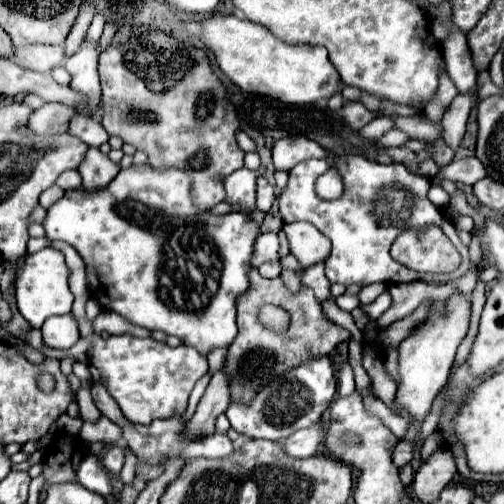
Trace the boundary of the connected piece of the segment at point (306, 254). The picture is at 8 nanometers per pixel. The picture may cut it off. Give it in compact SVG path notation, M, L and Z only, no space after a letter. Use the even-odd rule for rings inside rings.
M308 222L284 224L284 232L288 236L290 250L298 258L302 268L324 262L330 256L332 250L330 240L324 234L320 234L312 224Z

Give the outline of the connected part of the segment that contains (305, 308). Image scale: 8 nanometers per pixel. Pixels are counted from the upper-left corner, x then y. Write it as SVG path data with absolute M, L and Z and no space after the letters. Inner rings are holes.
M250 268L250 288L238 298L238 336L230 344L226 356L226 372L230 378L230 394L236 402L248 402L254 394L272 378L282 372L306 362L308 358L330 354L340 342L350 340L350 332L342 326L328 320L322 310L322 304L314 298L314 292L308 286L300 286L298 292L290 292L284 280L278 276L274 280L262 278L256 268ZM264 304L278 306L286 310L292 318L286 334L274 334L274 330L266 330L262 322L258 322L258 310Z

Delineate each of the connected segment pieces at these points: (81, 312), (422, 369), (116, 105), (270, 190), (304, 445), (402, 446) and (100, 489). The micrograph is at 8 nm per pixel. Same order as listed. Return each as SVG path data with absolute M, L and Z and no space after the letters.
M50 242L50 246L66 256L66 266L70 270L69 286L74 295L72 314L78 320L80 336L90 338L93 344L89 362L92 380L106 386L108 394L116 400L122 414L134 424L148 426L152 420L182 414L188 406L188 396L194 384L208 372L206 356L198 354L198 350L194 350L192 346L170 348L166 342L156 342L154 338L136 338L132 334L120 334L103 339L100 335L95 335L92 332L92 322L85 314L90 293L87 280L84 280L86 274L80 254L66 242Z
M458 292L446 300L446 312L442 318L430 318L412 336L398 346L398 392L394 398L394 412L406 412L410 422L424 422L434 398L448 380L458 344L468 332L470 320L470 296Z
M124 26L116 32L114 40L112 40L112 46L100 54L100 60L98 60L98 72L100 72L100 84L102 84L102 126L104 130L110 134L110 136L120 136L124 142L128 144L134 144L138 150L144 150L148 154L148 160L152 166L156 168L162 168L162 166L178 166L182 170L186 170L194 184L192 184L192 198L194 198L194 204L200 208L200 210L210 210L214 208L216 204L220 204L226 196L224 192L224 184L218 180L220 176L228 176L232 174L234 170L242 168L244 162L244 152L240 150L240 146L236 144L236 130L238 130L238 118L236 118L236 110L234 106L228 102L226 98L226 88L224 84L212 74L210 70L210 62L208 62L208 54L206 50L200 50L200 48L184 48L184 44L178 44L174 38L166 36L164 32L158 32L158 30L144 30L144 28L130 28L130 26Z
M258 178L256 182L256 208L262 212L268 212L274 202L274 186L266 178Z
M316 422L314 426L306 428L306 430L298 430L294 432L290 438L286 438L282 442L282 448L286 450L286 454L294 456L294 458L308 458L316 454L316 448L320 446L320 442L324 440L326 432L324 432L324 422Z
M398 442L396 444L396 448L394 448L394 452L392 452L392 462L398 466L398 468L402 468L406 462L410 462L412 460L412 450L414 450L414 442Z
M94 454L84 456L84 460L82 460L80 466L78 466L78 474L76 474L76 476L78 476L78 482L80 482L84 488L88 488L88 490L92 490L92 492L98 492L98 494L102 494L102 496L110 494L110 490L112 490L112 486L110 486L110 476L108 476L108 472L102 468L98 456L94 456Z

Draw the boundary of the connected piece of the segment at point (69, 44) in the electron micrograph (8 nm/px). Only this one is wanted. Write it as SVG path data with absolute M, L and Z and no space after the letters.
M87 2L80 10L70 34L66 36L66 42L64 42L64 52L66 52L66 58L70 58L72 54L76 54L84 42L84 36L86 36L86 30L92 22L92 16L95 15L94 2Z

